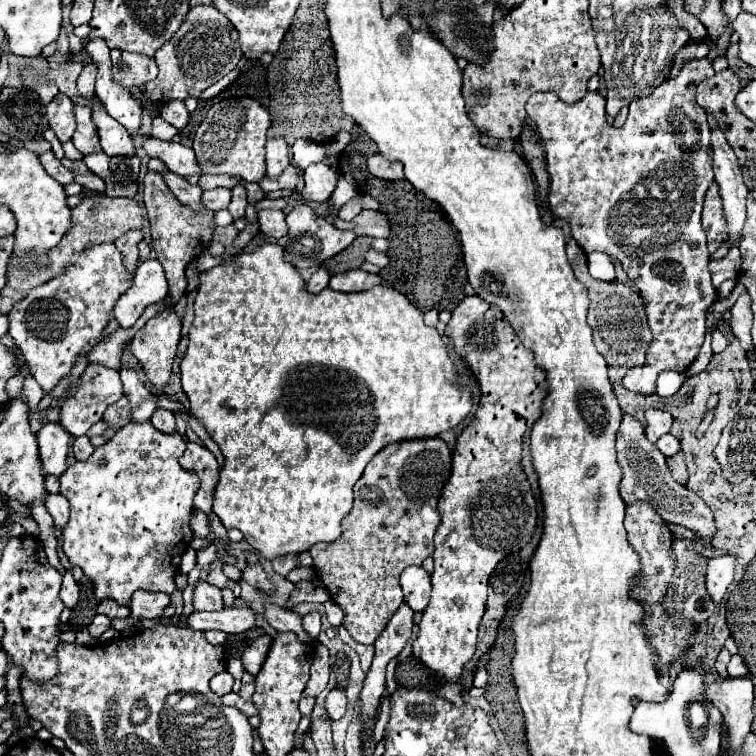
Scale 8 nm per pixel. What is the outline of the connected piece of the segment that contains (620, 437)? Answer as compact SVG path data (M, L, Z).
M623 415L621 427L617 431L617 461L623 467L621 497L625 503L645 501L667 523L683 525L683 527L691 529L697 537L711 543L711 539L715 535L713 511L693 491L689 491L687 487L683 487L683 485L675 483L675 479L671 479L671 473L667 471L667 465L665 465L665 457L653 443L649 443L649 439L643 433L641 423L631 415Z

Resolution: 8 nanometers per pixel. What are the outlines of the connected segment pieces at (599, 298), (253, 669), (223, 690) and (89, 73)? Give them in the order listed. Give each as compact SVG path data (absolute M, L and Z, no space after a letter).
M575 239L567 241L567 257L575 271L575 277L587 287L587 293L591 299L587 323L593 327L593 339L595 339L597 351L607 359L609 379L611 379L611 383L617 383L623 379L627 369L639 367L645 363L645 351L651 343L651 331L647 327L643 301L629 285L623 285L619 281L593 279L587 271L587 255L575 243Z
M261 635L257 641L253 641L245 651L243 651L243 667L251 673L251 675L257 675L265 657L267 657L267 651L271 647L271 637L269 635Z
M221 671L219 675L215 675L211 679L211 691L217 693L217 695L221 695L221 697L231 691L231 685L233 685L233 677L227 671Z
M93 63L87 64L77 80L79 95L84 98L91 97L95 92L95 79L97 68Z

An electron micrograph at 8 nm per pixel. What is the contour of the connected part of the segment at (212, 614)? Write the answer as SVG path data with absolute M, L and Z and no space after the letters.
M225 607L223 611L195 611L189 617L187 627L199 629L199 631L209 631L209 629L219 629L225 631L227 635L237 635L243 631L249 631L255 627L257 613L249 607Z

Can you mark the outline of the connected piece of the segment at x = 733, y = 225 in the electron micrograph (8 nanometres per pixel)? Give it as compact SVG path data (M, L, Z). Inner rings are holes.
M713 115L709 117L709 127L711 127L711 149L713 149L713 171L715 171L715 181L721 187L721 199L723 199L723 211L725 219L729 223L729 239L733 247L739 245L741 229L745 223L745 199L749 195L749 189L743 183L741 175L741 165L733 149L729 147L723 131L719 129L717 121Z

